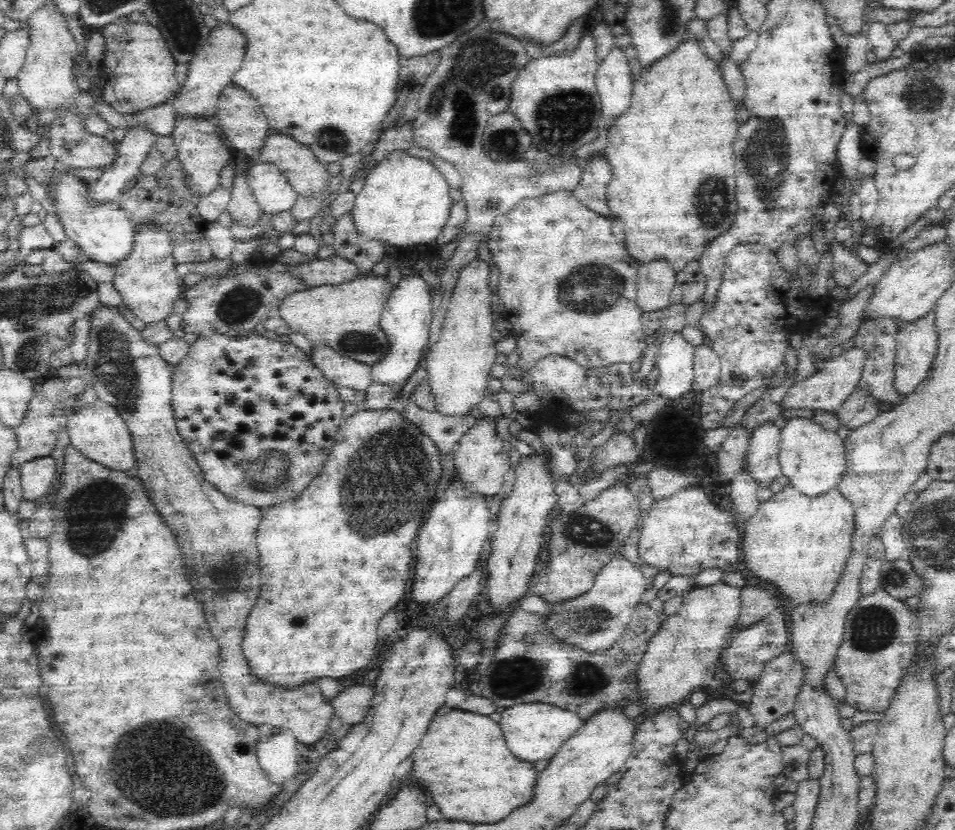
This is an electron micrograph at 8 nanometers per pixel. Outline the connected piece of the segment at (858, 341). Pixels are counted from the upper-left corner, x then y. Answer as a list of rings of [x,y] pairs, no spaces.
[[[876,318],[872,322],[860,323],[860,328],[858,328],[851,341],[851,344],[856,345],[856,347],[866,349],[866,355],[868,355],[866,362],[864,362],[864,372],[862,372],[858,387],[868,389],[874,397],[884,402],[891,402],[894,405],[904,399],[897,396],[893,389],[893,362],[895,361],[897,334],[898,323],[896,321],[891,320],[891,318]]]

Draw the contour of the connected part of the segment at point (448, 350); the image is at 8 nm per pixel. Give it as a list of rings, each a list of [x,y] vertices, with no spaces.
[[[476,259],[460,269],[456,286],[452,290],[440,338],[425,352],[425,368],[421,371],[428,379],[428,390],[432,395],[433,410],[440,416],[469,416],[470,410],[478,408],[488,394],[488,381],[492,378],[492,366],[496,362],[498,349],[490,333],[494,330],[491,292],[488,285],[493,281],[493,267],[488,262]]]

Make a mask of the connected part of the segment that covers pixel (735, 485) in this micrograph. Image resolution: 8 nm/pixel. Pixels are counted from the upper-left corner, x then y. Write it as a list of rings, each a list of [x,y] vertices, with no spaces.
[[[739,472],[736,478],[732,478],[729,486],[730,489],[730,502],[732,502],[732,514],[738,520],[741,528],[747,520],[750,520],[758,509],[760,509],[760,502],[757,498],[758,487],[755,482],[750,478],[749,472]]]

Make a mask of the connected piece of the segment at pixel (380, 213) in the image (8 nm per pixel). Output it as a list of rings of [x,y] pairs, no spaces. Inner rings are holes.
[[[396,150],[381,160],[365,176],[362,190],[356,194],[353,208],[349,211],[358,235],[366,241],[380,241],[384,247],[396,248],[427,245],[436,241],[448,222],[452,199],[449,184],[431,161],[409,155],[407,151]]]

